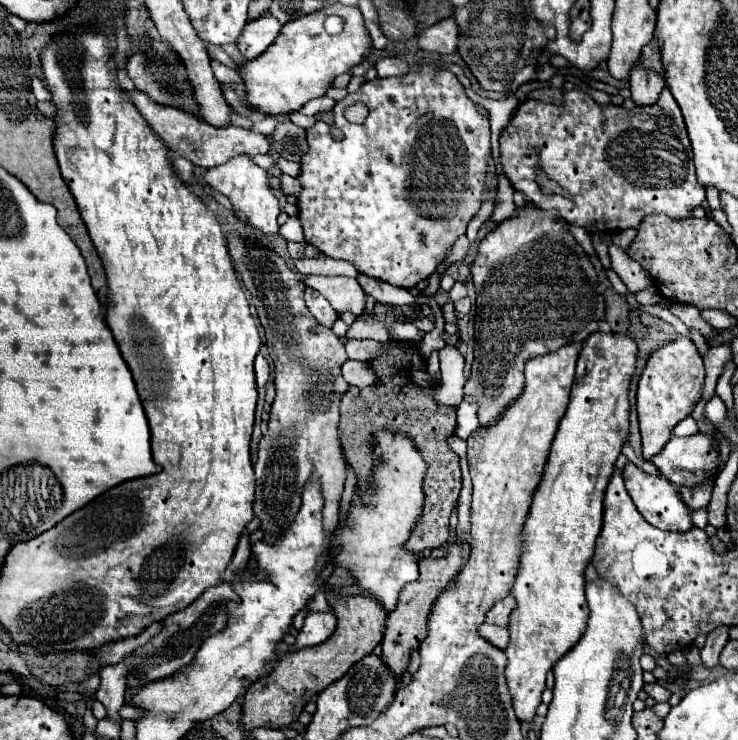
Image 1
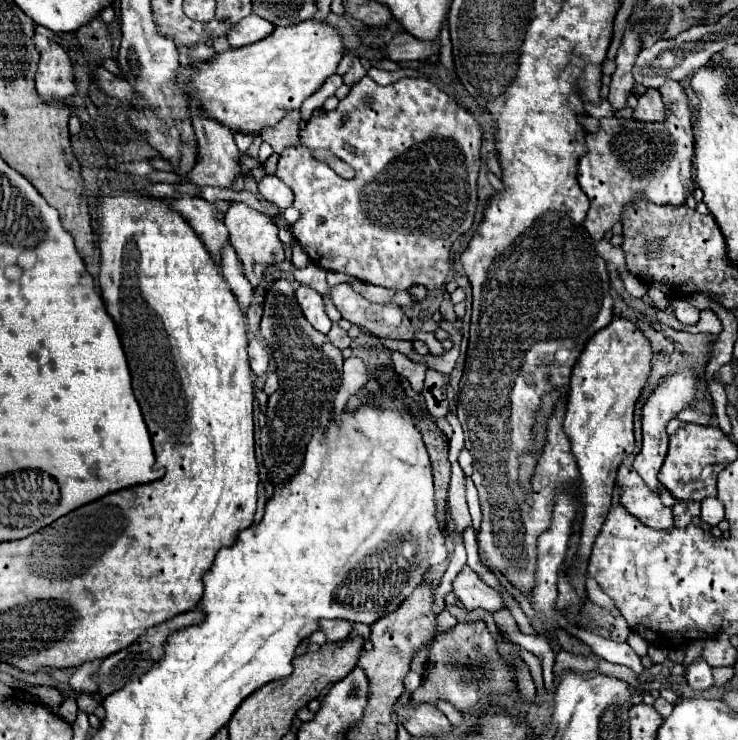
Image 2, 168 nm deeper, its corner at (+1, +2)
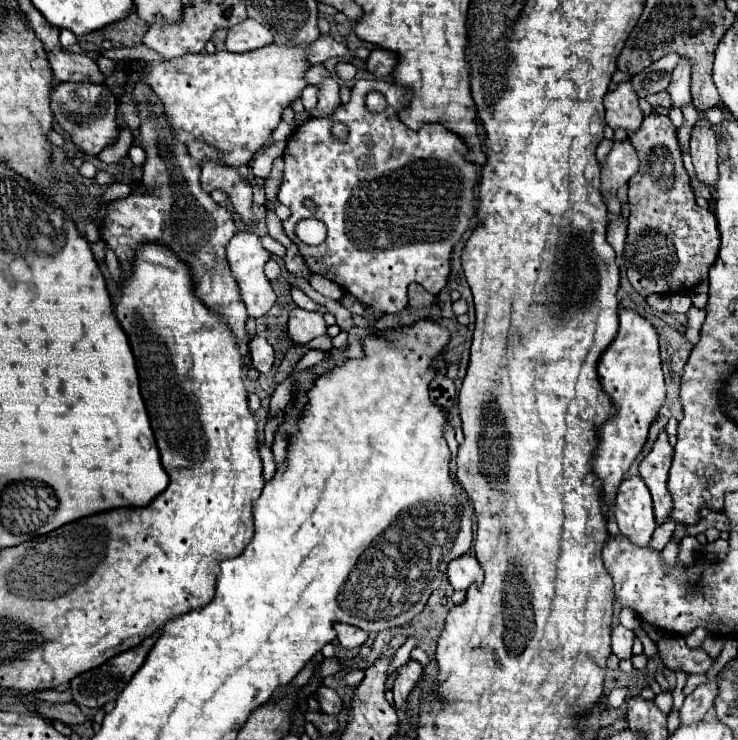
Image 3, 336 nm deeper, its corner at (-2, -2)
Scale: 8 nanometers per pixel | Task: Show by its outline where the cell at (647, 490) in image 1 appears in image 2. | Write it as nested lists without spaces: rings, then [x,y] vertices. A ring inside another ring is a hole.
[[[622,464],[616,482],[620,488],[620,502],[642,524],[658,530],[674,526],[672,508],[662,504],[660,496],[646,486],[646,482],[632,466]]]

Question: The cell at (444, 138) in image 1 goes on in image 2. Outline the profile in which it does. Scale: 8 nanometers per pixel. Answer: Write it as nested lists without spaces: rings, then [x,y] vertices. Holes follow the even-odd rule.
[[[364,76],[352,86],[350,94],[340,100],[336,110],[308,120],[300,132],[300,148],[286,148],[280,154],[276,176],[292,188],[292,206],[302,214],[292,234],[320,268],[344,272],[362,282],[392,290],[408,290],[412,284],[436,290],[444,284],[450,270],[452,244],[460,234],[468,232],[474,222],[480,146],[482,130],[476,118],[432,82],[400,78],[390,86],[380,86]],[[344,114],[350,114],[346,122],[342,120]],[[318,148],[330,150],[352,166],[356,176],[352,180],[340,178],[326,162],[312,156],[312,150]]]

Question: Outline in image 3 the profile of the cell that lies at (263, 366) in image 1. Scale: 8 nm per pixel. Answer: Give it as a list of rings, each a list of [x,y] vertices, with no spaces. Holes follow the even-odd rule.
[[[255,336],[255,338],[249,342],[249,354],[251,354],[253,366],[255,366],[261,374],[267,374],[267,372],[271,370],[273,360],[275,360],[275,352],[273,352],[273,346],[271,346],[265,338]]]

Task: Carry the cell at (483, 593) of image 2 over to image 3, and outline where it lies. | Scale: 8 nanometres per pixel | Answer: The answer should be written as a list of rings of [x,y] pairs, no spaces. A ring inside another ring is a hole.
[[[463,554],[459,556],[459,560],[451,560],[447,576],[455,590],[467,590],[471,584],[479,584],[479,580],[483,578],[483,568],[475,556]]]

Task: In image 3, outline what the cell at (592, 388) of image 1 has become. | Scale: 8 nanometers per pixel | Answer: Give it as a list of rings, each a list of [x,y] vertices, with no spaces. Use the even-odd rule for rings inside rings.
[[[619,310],[619,334],[599,360],[599,380],[605,392],[613,398],[617,414],[607,420],[599,430],[599,448],[593,466],[603,480],[605,488],[605,512],[613,506],[615,492],[625,476],[625,470],[633,464],[637,454],[643,450],[651,422],[657,418],[665,402],[665,380],[659,360],[659,336],[655,326],[639,316],[635,310]]]

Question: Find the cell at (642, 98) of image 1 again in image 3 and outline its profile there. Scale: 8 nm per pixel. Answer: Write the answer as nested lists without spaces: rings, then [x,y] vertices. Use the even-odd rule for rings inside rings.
[[[651,114],[643,118],[637,132],[629,132],[627,140],[639,154],[639,170],[629,180],[629,228],[625,244],[625,270],[631,286],[641,294],[689,294],[695,284],[707,280],[709,268],[717,260],[719,252],[719,232],[715,214],[701,208],[695,202],[693,188],[689,184],[689,174],[681,162],[681,150],[675,136],[675,126],[669,116]]]

